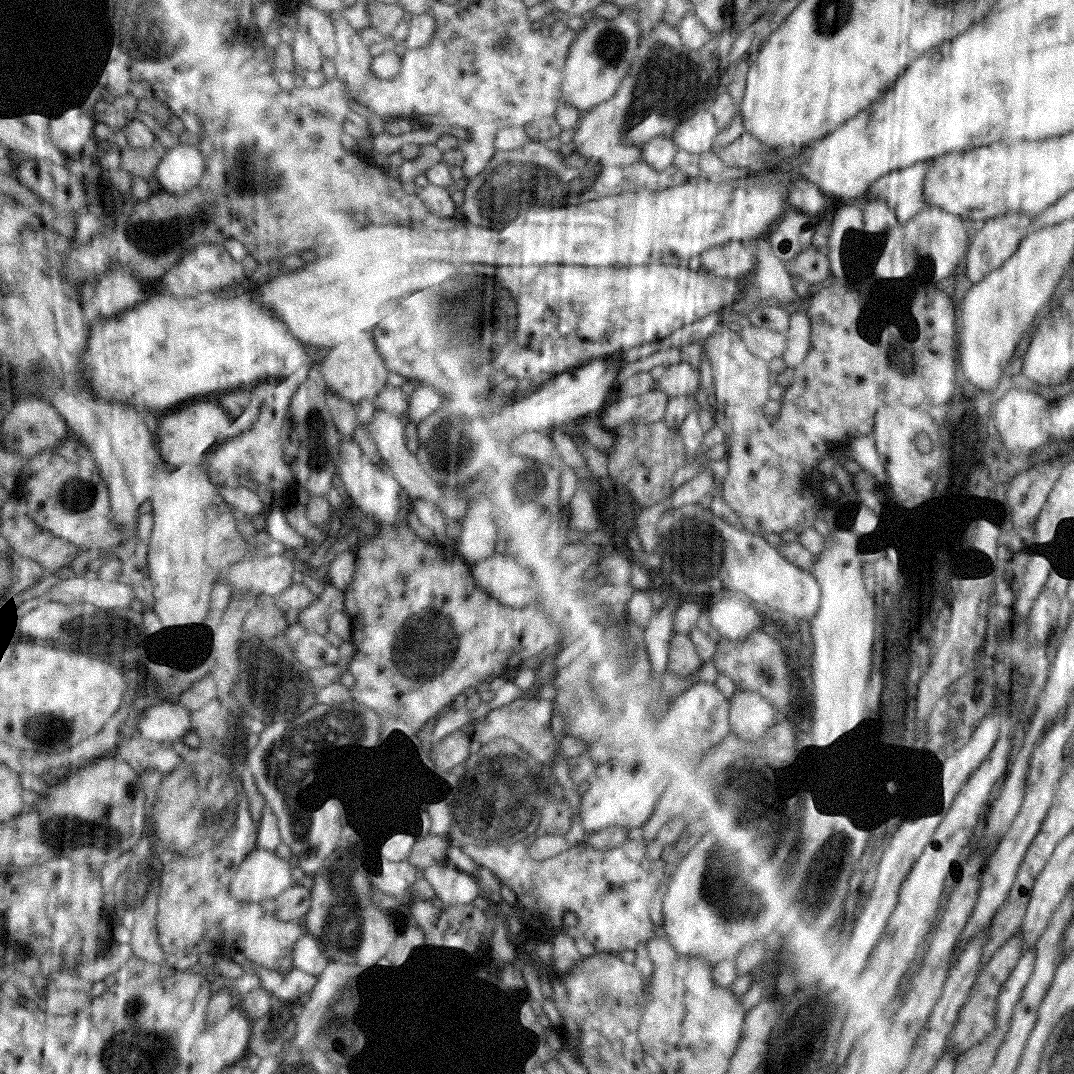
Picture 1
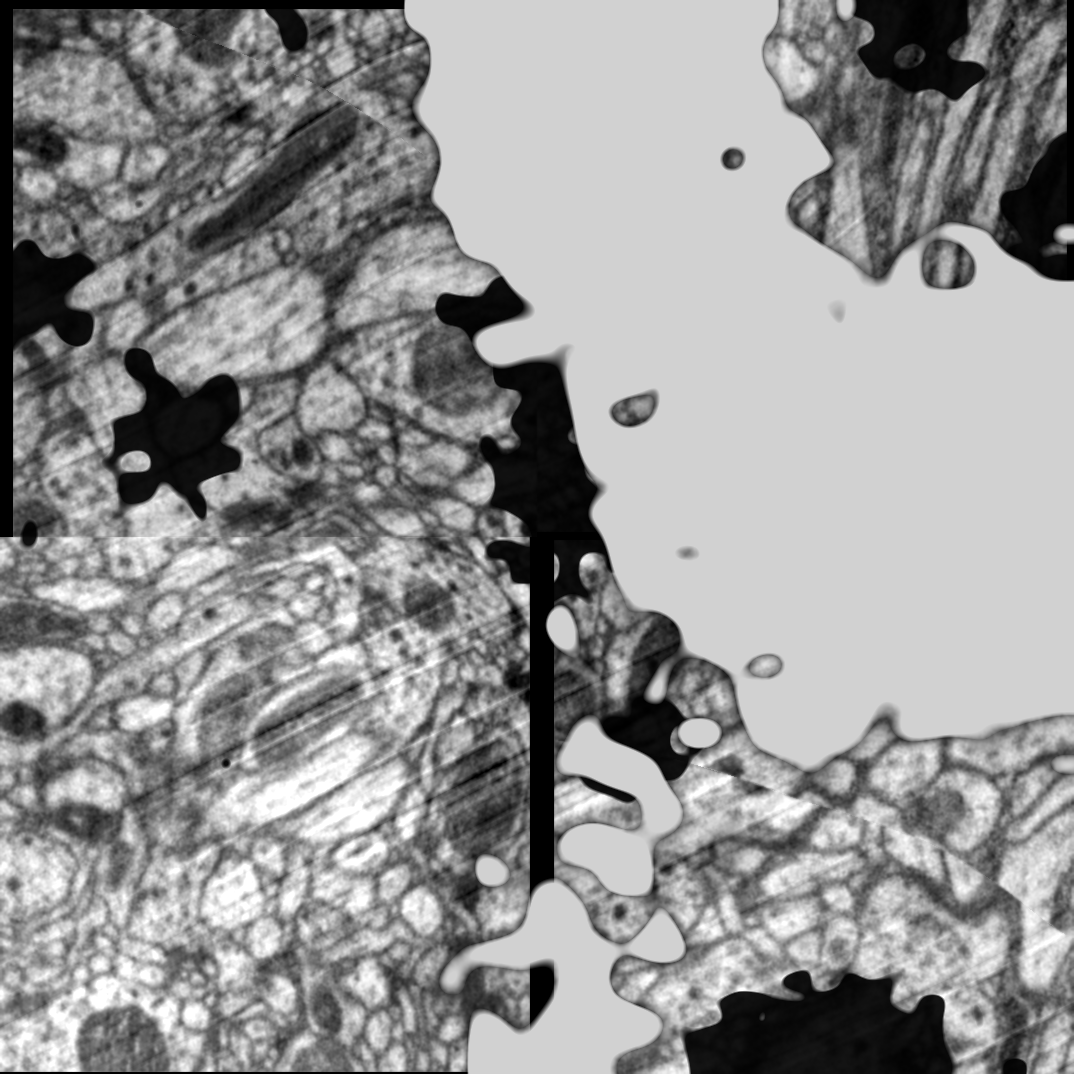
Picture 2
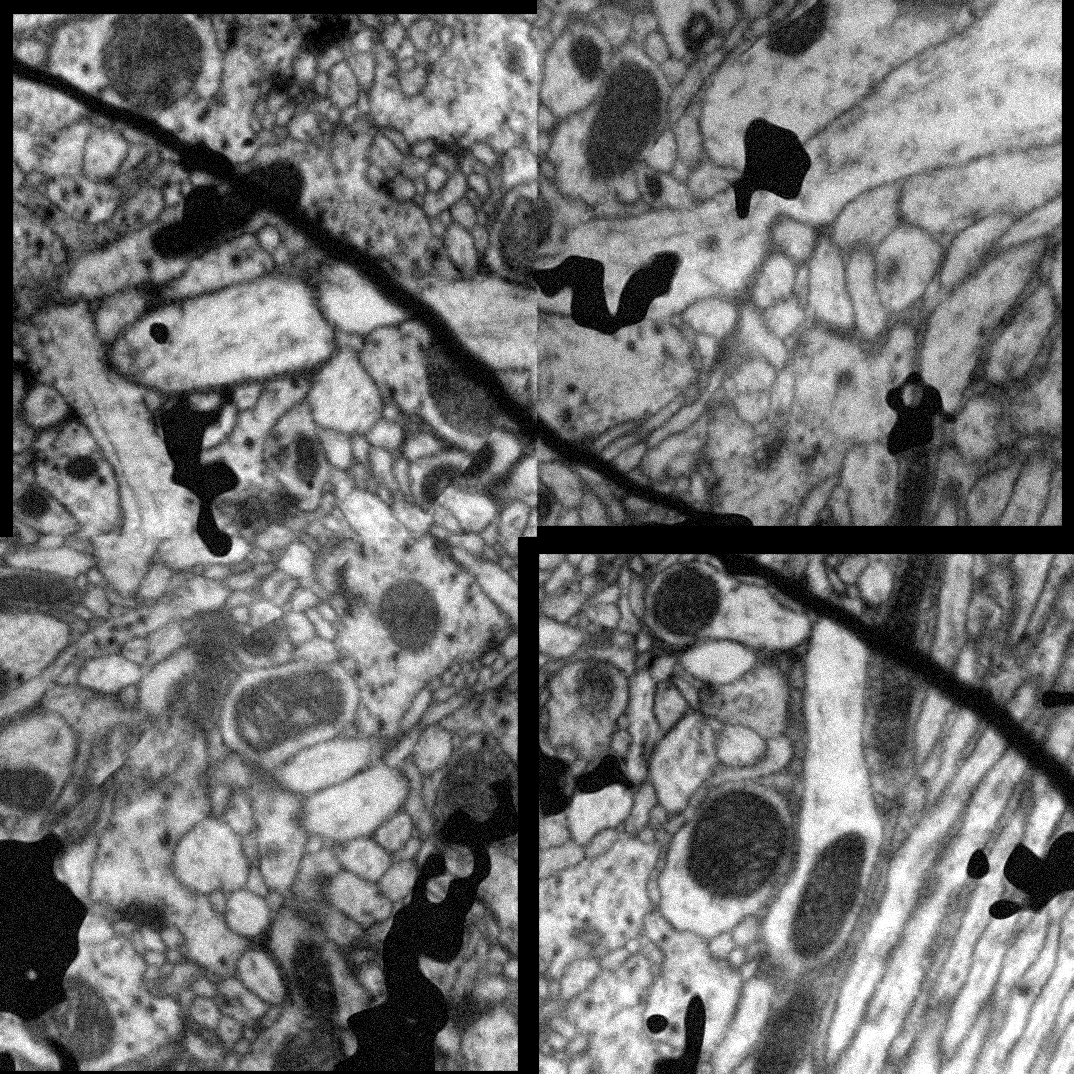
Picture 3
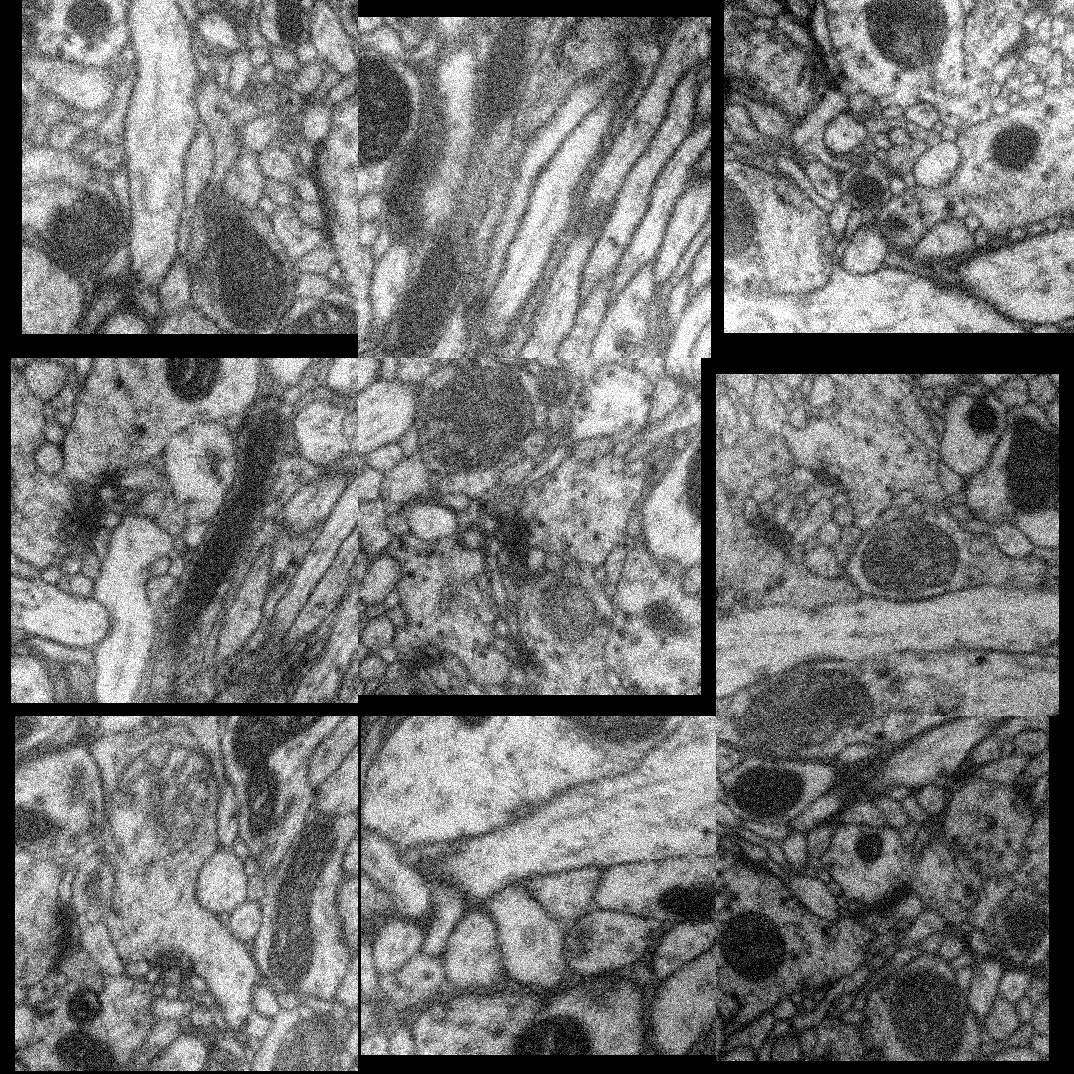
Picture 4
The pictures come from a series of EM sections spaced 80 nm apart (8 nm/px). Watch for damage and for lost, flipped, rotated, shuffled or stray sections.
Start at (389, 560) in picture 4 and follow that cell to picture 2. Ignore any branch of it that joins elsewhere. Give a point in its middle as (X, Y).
(378, 1034)

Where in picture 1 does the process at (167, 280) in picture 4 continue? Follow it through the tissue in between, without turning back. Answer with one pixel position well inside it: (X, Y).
(206, 691)

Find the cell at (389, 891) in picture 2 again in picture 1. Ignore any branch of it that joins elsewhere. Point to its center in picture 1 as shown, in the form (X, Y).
(430, 850)

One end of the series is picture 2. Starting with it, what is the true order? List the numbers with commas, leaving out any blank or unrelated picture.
2, 3, 1, 4

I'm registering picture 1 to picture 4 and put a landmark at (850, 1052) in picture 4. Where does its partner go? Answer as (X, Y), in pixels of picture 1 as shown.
(526, 733)

